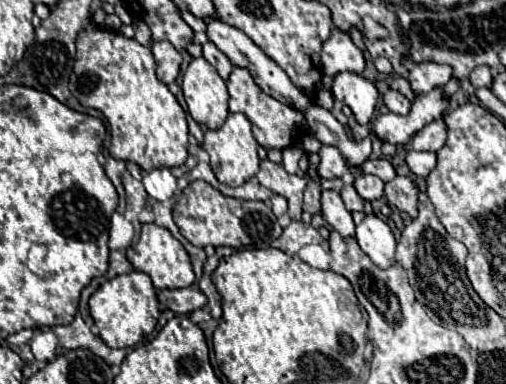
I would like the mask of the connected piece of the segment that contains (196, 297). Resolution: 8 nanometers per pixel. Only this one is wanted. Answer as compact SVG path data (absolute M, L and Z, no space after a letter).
M194 287L172 289L172 291L164 289L164 291L158 291L158 301L174 313L188 315L188 313L202 309L206 305L206 295Z

